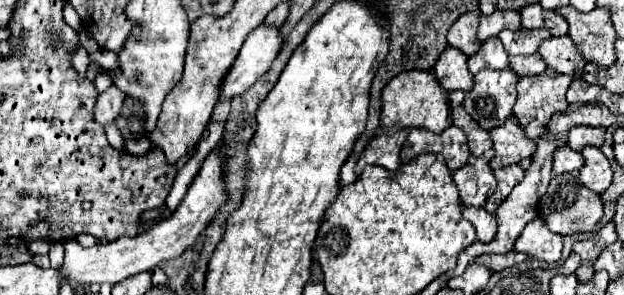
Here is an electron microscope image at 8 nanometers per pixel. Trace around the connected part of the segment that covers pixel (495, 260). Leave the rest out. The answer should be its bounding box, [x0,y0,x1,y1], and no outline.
[475,251,523,271]

